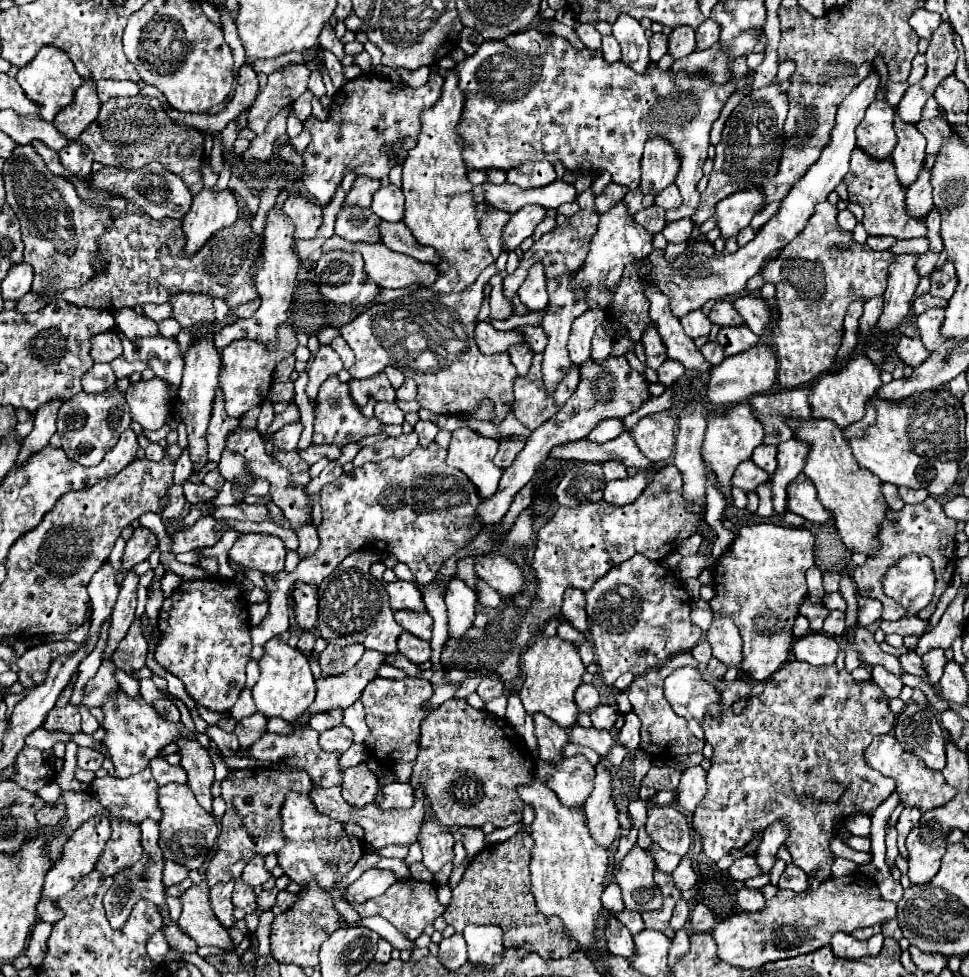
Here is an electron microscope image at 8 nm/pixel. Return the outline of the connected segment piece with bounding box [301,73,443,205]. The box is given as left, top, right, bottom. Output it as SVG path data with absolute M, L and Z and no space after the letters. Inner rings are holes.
M365 73L353 81L347 81L343 91L339 89L333 97L327 121L321 123L313 115L303 121L303 129L311 133L311 143L303 151L307 169L301 173L307 191L321 205L325 205L333 197L337 183L349 171L371 179L387 177L389 169L401 165L407 153L417 145L421 131L419 115L437 103L441 89L443 77L439 73L429 75L429 81L419 89L399 87L395 81L377 73Z

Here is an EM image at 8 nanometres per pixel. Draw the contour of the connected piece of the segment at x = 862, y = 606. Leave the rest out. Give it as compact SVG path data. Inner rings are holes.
M859 595L857 601L859 601L859 619L861 619L861 623L865 623L865 627L875 623L877 619L881 619L881 603L877 603L877 599Z

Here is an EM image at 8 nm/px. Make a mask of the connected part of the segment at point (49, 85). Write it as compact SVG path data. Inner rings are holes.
M53 45L41 47L41 51L33 57L33 61L19 69L19 73L17 73L15 79L17 79L19 85L23 87L25 95L27 95L31 101L35 101L35 103L41 105L41 119L43 119L43 121L53 121L55 115L57 115L65 105L71 103L75 89L83 83L81 75L77 75L77 71L75 71L73 61L69 59L69 55L67 55L65 51L61 51L59 47L53 47Z

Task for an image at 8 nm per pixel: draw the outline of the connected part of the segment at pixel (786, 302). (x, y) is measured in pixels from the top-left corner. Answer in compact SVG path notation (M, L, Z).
M819 203L801 235L761 271L763 279L777 287L775 307L779 317L771 327L771 337L779 359L777 381L783 389L813 383L817 377L825 375L841 347L845 331L843 317L849 303L885 293L889 265L895 253L859 247L853 233L837 225L837 214L835 205Z

